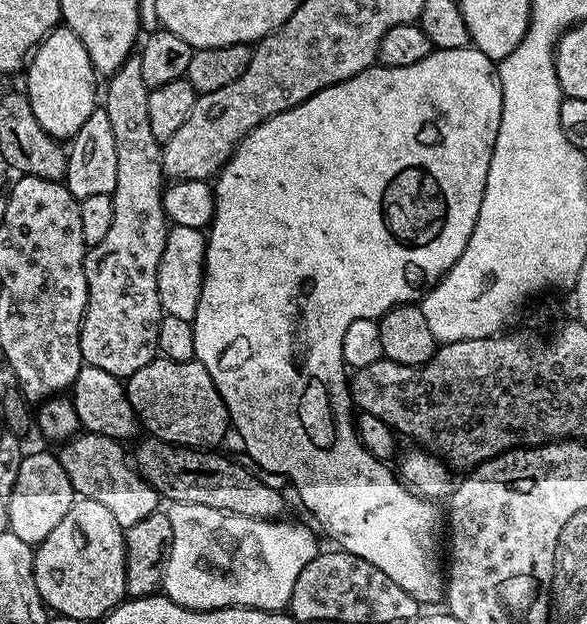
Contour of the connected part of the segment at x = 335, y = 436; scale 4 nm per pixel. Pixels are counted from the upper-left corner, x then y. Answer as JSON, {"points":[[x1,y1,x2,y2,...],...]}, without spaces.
{"points":[[474,46,461,47,460,49,437,49,431,50,424,61,416,61,416,65,404,65,403,67,383,67,375,65,362,71,356,77,348,81,340,81,304,101,300,105,290,107,284,113,264,121,256,129,249,131,243,139,238,142,238,148,232,153,221,171,218,172,213,180,214,189,214,219,210,222,208,234,206,235,206,268,202,274,202,288,200,289,200,301,196,305,196,317,194,318,194,331,214,331,214,339,234,339,234,359,246,359,246,435,240,440,241,446,246,447,250,454,249,462,255,468,263,467,266,471,271,471,274,475,283,475,290,479,292,486,298,490,298,499,310,510,310,515,335,539,337,546,343,551,352,553,356,557,364,557,371,565,376,565,387,577,392,577,404,593,408,593,420,605,426,603,441,604,444,599,444,515,438,512,439,504,435,500,427,499,425,495,418,495,410,490,397,474,389,471,387,464,376,458,368,449,362,447,358,440,358,428,356,426,356,408,350,398,350,385,348,382,348,368,344,361,344,333,348,330,348,325,352,321,364,321,365,319,381,319,384,313,388,313,394,307,399,307,405,303,418,303,422,296,445,275,452,265,464,253,464,245,468,245,468,237,472,237,472,229,476,225,476,217,480,217,480,201,484,201,484,189,488,181,488,165,492,161,492,153,496,145,496,133,500,133,500,113,502,112,502,90,500,89,500,77,495,60,489,59,480,49]]}

